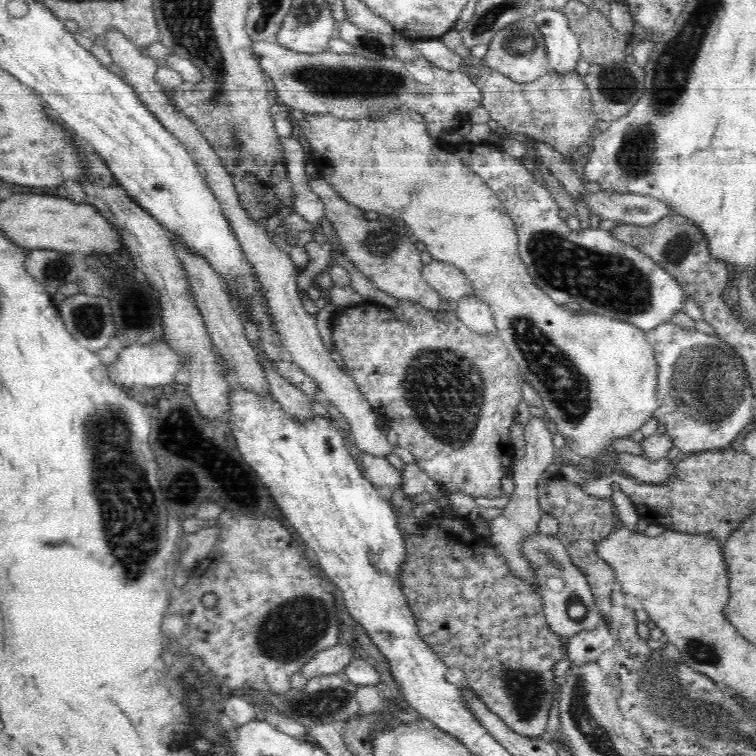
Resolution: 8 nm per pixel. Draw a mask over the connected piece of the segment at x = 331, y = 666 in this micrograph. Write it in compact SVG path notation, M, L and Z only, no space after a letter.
M346 644L331 646L316 653L300 670L307 678L324 676L326 673L339 673L352 662L352 647Z

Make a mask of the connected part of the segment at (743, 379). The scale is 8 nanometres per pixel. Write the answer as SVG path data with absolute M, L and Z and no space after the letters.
M671 321L656 326L645 335L653 349L656 365L660 367L655 388L659 408L654 412L654 418L658 423L666 425L668 430L666 434L673 438L674 448L681 450L681 455L685 456L700 451L729 448L753 420L754 400L750 398L745 365L737 350L719 339L716 334L702 334L695 329L685 330Z

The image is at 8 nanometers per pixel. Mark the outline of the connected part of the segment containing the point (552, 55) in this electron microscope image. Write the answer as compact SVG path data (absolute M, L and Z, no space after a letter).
M542 9L536 11L532 21L545 40L549 68L558 74L570 74L580 60L578 37L570 30L568 19L562 10Z

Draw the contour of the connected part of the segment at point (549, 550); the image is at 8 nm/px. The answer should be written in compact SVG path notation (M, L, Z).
M539 530L520 540L520 552L529 560L529 565L536 570L537 589L547 623L560 638L572 638L580 632L590 632L600 626L601 616L596 606L595 596L584 573L572 563L568 551L557 535L540 534Z

